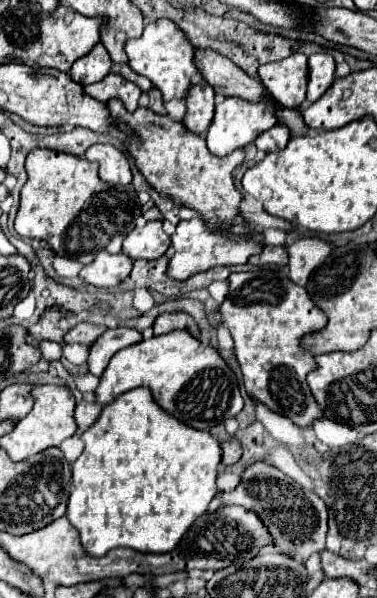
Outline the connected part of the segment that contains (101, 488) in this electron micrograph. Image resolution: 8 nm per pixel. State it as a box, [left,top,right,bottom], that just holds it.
[67,388,221,556]

